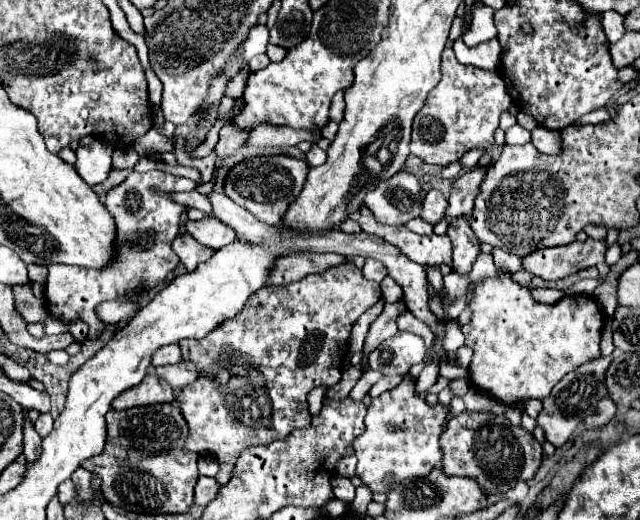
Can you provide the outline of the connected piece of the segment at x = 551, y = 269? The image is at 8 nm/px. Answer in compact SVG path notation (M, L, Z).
M587 238L587 242L583 244L571 242L567 246L535 250L535 254L527 254L527 258L521 258L521 264L523 270L543 280L561 280L583 268L601 264L605 260L605 252L605 242Z

